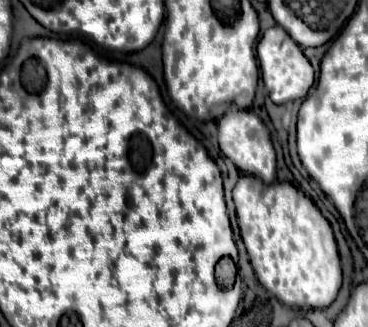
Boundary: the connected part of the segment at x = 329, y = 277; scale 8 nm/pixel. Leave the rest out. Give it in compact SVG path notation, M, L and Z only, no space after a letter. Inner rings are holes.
M240 175L238 183L234 187L234 203L238 213L238 225L244 239L244 245L248 249L248 255L252 257L252 267L256 271L258 281L282 303L290 307L326 307L334 301L340 283L342 283L342 269L336 249L336 239L330 221L322 215L318 205L302 193L298 187L294 187L288 181L282 183L260 183L260 179L252 179L252 175Z

